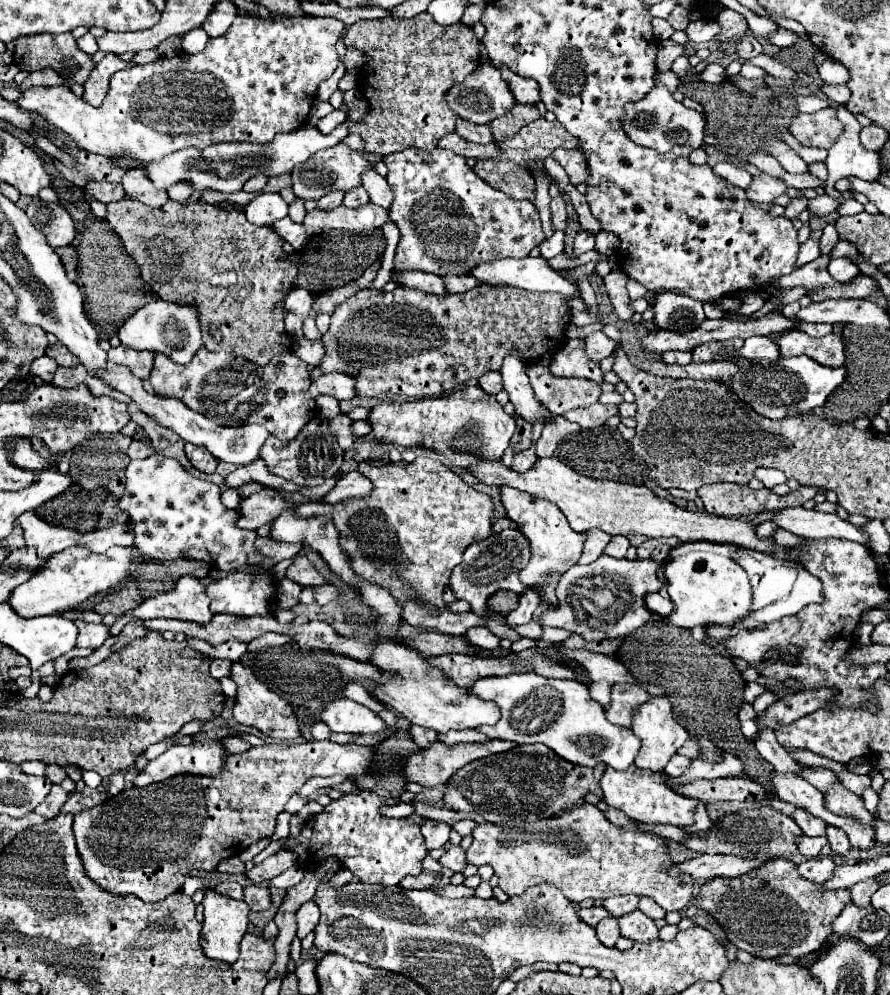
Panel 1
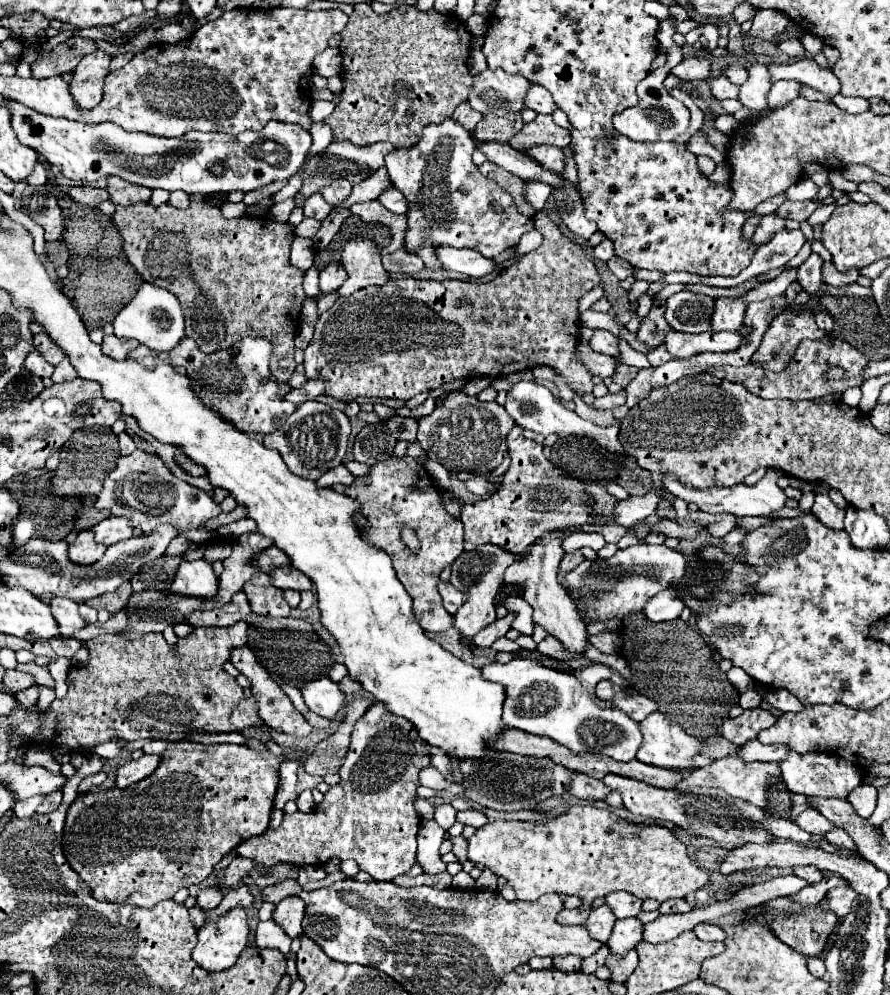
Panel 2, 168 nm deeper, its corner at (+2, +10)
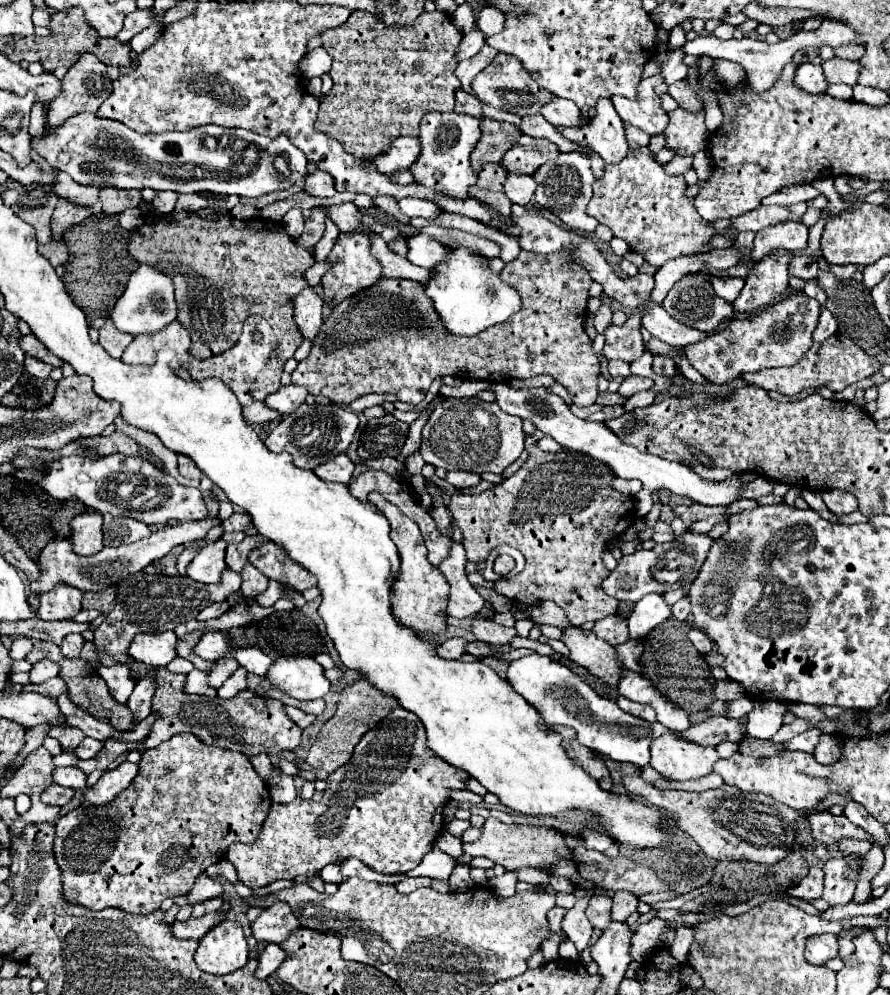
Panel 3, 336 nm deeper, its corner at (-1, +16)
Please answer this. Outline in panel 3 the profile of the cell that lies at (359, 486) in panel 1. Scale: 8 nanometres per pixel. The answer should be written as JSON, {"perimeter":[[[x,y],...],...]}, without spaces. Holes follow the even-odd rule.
{"perimeter":[[[341,452],[339,456],[331,458],[329,462],[325,464],[319,464],[313,472],[325,480],[325,482],[343,482],[343,484],[349,484],[351,478],[353,478],[353,462],[349,460],[349,456],[345,452]]]}

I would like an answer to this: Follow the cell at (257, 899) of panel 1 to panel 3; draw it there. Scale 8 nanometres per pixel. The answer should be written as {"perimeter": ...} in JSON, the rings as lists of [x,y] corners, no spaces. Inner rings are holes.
{"perimeter":[[[211,912],[203,918],[189,918],[185,922],[175,922],[175,924],[171,924],[171,932],[173,932],[175,938],[183,938],[183,940],[195,938],[195,940],[199,940],[207,930],[211,930],[215,918],[217,918],[217,912]]]}

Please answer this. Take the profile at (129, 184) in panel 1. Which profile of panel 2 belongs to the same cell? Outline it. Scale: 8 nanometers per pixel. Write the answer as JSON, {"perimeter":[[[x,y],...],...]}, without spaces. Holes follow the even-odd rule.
{"perimeter":[[[114,176],[108,178],[108,192],[110,192],[110,200],[114,204],[122,204],[122,206],[130,206],[136,202],[148,202],[152,196],[150,188],[130,186],[122,178],[114,178]]]}

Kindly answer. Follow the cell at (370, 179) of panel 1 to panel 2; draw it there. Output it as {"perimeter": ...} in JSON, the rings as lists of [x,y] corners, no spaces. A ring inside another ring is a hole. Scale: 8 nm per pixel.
{"perimeter":[[[388,186],[388,188],[380,194],[378,202],[380,202],[384,208],[388,208],[388,210],[392,210],[392,212],[396,212],[396,214],[406,214],[406,210],[408,210],[408,202],[406,202],[404,194],[402,194],[398,188],[392,188],[392,186]]]}

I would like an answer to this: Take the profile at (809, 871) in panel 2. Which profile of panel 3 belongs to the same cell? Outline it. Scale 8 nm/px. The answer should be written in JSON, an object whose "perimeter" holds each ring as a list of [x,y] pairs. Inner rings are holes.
{"perimeter":[[[811,866],[809,874],[795,888],[789,888],[787,892],[791,896],[803,898],[807,902],[821,898],[821,894],[823,894],[823,870],[819,866]]]}

